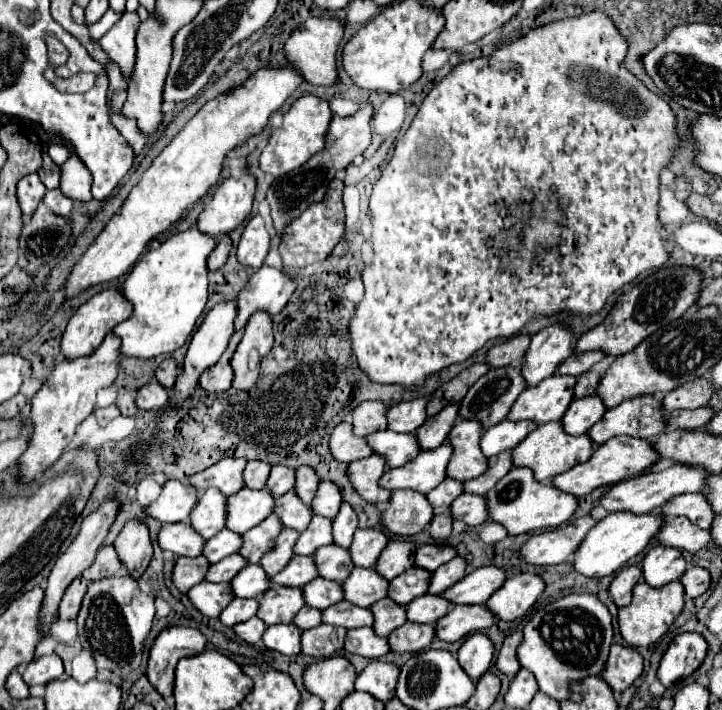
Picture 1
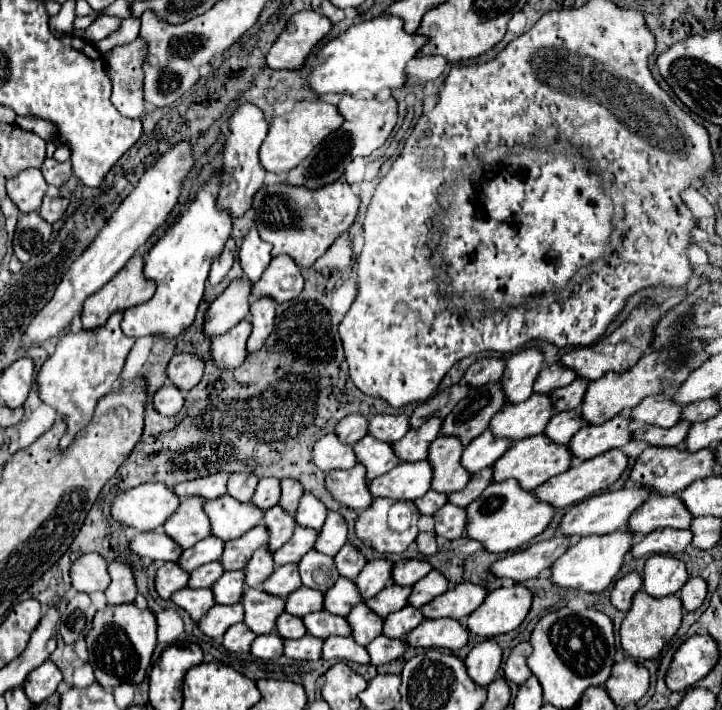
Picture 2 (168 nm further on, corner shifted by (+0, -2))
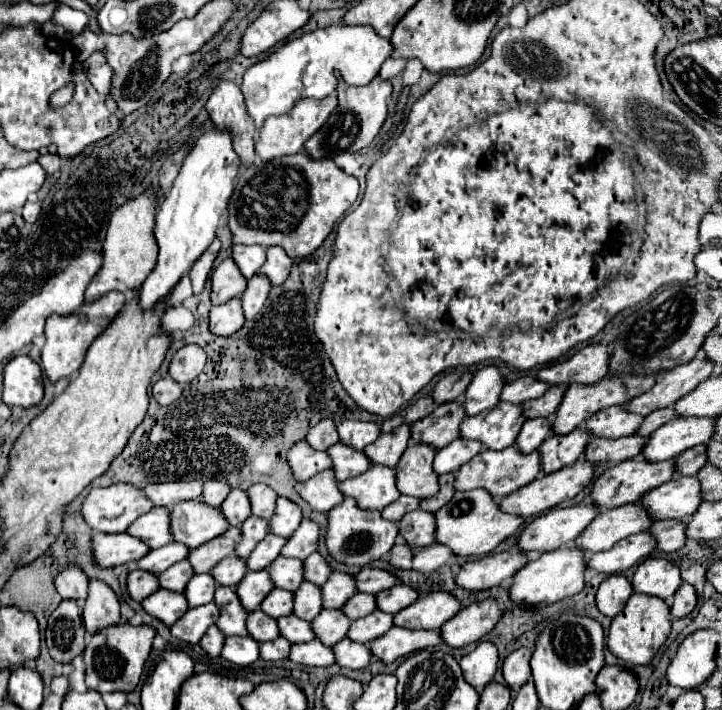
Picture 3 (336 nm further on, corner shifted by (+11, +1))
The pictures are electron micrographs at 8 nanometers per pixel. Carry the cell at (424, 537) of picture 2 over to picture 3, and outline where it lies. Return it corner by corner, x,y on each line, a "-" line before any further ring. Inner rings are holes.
395,543
395,547
391,549
391,565
399,569
411,569
411,563
413,563
413,549
409,549
409,545
405,543

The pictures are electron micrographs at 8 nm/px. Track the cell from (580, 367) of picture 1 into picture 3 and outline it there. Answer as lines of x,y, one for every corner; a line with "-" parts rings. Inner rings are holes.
525,375
525,377
519,377
519,379
515,379
515,381
511,381
511,383
505,385
505,389
501,393
501,401
523,403
527,399
541,397
547,389
549,389
549,383
539,381
537,377

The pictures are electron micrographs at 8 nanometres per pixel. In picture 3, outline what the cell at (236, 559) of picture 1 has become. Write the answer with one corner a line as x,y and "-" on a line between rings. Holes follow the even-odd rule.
179,561
175,565
171,565
167,571
159,573
159,583
163,589
169,591
185,591
185,585
189,583
189,579
193,577
193,569
189,565
189,561

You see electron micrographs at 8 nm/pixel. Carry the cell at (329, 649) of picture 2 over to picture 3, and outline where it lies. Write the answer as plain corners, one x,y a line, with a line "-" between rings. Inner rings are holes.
313,639
309,643
293,645
289,659
293,663
311,665
311,667
327,667
327,665
335,663
333,649
327,647
327,645
321,645
321,641
317,641
317,639

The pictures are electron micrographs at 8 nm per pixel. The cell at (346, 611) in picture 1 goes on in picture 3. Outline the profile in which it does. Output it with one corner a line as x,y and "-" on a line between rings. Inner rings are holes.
285,615
281,619
277,619
279,623
279,631
283,637
287,637
291,643
307,643
315,639
313,627
309,621
301,621
293,615

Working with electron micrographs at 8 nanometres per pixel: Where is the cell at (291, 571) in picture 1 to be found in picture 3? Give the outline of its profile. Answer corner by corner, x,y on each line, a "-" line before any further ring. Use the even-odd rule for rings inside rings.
263,569
263,571
247,571
247,575
237,585
237,595
239,595
243,607
247,611
253,611
253,609
257,609
261,605
265,595
269,591
273,591
273,589
275,589
275,585
273,585
267,569

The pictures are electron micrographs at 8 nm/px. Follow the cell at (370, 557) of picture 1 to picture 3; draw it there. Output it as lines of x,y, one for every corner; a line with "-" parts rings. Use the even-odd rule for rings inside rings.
311,553
303,563
305,563
305,579
317,585
323,585
333,573
329,561
321,553

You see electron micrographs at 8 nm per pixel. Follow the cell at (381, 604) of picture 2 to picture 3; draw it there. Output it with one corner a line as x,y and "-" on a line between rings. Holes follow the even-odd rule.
355,593
353,599
349,599
345,603
343,613
355,621
355,619
361,619
361,617
373,613
375,609
377,609
377,597
375,595
371,595
371,593

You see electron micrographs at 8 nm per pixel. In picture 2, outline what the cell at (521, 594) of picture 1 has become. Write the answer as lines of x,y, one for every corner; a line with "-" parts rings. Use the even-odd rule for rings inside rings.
522,584
492,590
486,600
466,618
466,628
474,636
492,638
512,632
522,624
532,604
532,592

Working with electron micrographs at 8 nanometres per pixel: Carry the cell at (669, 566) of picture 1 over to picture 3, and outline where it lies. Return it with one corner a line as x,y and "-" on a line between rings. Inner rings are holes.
647,557
637,565
633,575
635,593
655,595
661,599
671,597
681,587
679,567
663,557

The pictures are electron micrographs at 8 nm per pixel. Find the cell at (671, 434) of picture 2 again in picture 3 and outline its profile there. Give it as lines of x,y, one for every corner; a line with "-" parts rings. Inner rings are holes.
637,433
629,437
621,437
617,441
605,441
605,437
593,437
587,445
587,459
591,463
599,461
625,461
629,457
637,457
649,437
637,437

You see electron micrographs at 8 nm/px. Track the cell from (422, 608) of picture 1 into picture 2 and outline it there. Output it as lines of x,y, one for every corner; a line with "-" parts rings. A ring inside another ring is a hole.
404,606
398,612
392,612
392,616
384,618
384,628
382,634
388,638
404,638
412,628
416,628
424,618
420,616
420,610

